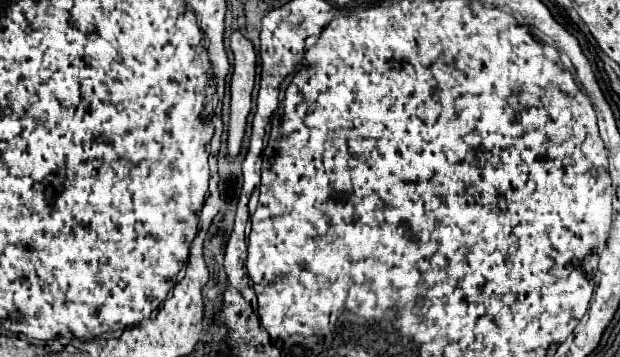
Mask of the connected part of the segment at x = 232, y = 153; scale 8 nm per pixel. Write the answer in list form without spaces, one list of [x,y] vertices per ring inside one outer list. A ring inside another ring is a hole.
[[[233,33],[229,39],[233,51],[233,75],[231,75],[231,107],[227,125],[227,157],[233,161],[243,145],[247,117],[251,111],[251,91],[255,83],[255,51],[249,39],[241,33]]]

